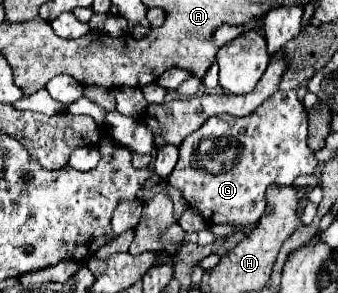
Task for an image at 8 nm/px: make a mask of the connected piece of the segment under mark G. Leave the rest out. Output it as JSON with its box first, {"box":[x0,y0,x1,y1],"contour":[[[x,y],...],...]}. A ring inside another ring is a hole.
{"box":[167,90,317,226],"contour":[[[277,90],[273,96],[269,96],[269,98],[267,98],[253,114],[249,114],[249,116],[245,116],[245,118],[233,118],[233,116],[227,116],[227,114],[223,114],[223,116],[213,116],[213,118],[209,118],[209,120],[205,122],[205,126],[201,126],[201,130],[195,130],[193,134],[189,134],[189,138],[185,138],[183,146],[179,148],[179,162],[177,162],[175,170],[171,172],[171,176],[169,176],[167,180],[169,180],[171,186],[175,186],[175,188],[183,194],[183,198],[189,202],[189,206],[191,206],[193,210],[199,210],[199,212],[203,214],[203,218],[205,218],[209,224],[235,224],[235,226],[245,224],[245,226],[249,226],[249,224],[255,224],[255,222],[261,218],[261,214],[265,212],[265,208],[267,208],[267,188],[269,188],[271,184],[277,184],[277,186],[291,186],[297,176],[301,176],[301,174],[313,174],[313,172],[315,172],[317,160],[315,160],[313,152],[311,152],[309,146],[307,146],[307,134],[309,134],[309,132],[307,132],[307,110],[305,110],[305,106],[297,100],[295,90],[289,90],[289,92]]]}

